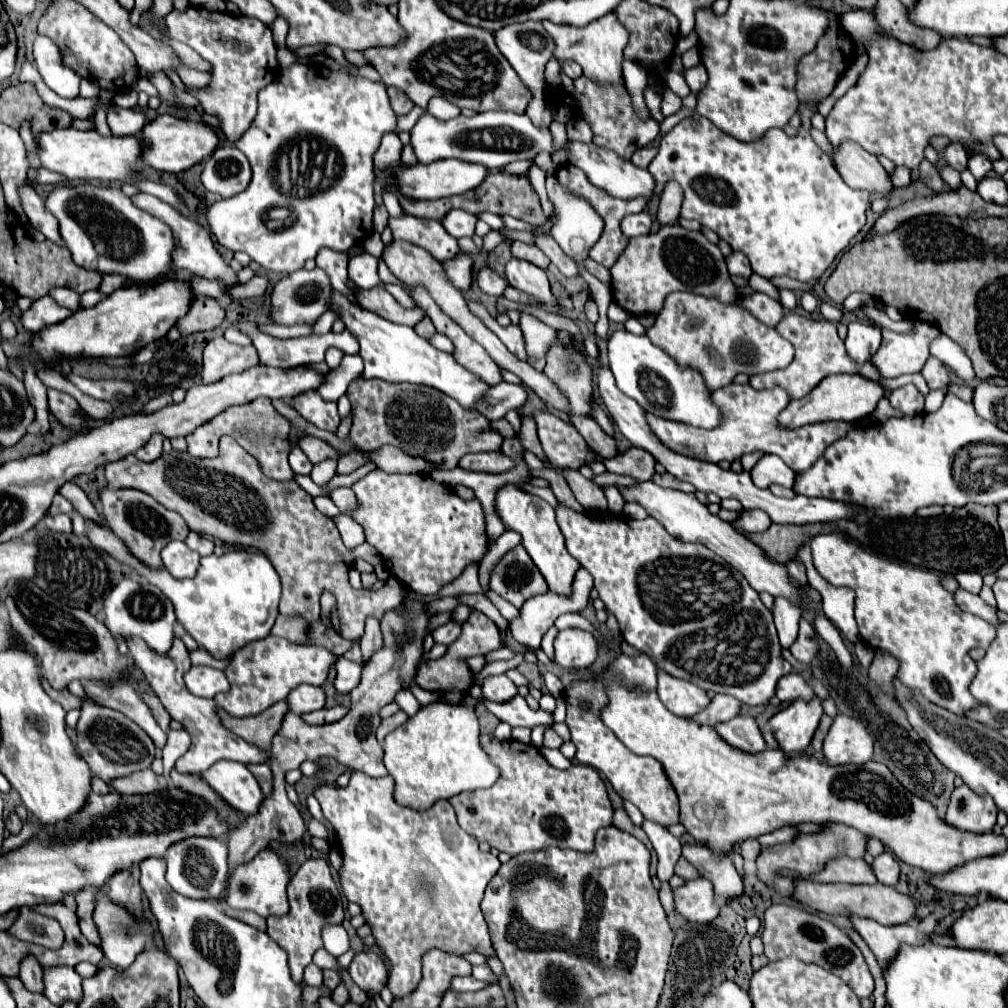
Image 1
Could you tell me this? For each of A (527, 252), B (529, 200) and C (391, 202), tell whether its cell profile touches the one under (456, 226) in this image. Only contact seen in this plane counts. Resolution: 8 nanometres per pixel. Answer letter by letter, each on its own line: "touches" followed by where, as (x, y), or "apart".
A: apart
B: touches (460, 209)
C: apart

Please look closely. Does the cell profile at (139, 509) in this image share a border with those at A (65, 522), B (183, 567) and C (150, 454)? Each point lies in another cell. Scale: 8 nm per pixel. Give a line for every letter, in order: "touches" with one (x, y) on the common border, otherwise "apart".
A: apart
B: touches (167, 544)
C: apart

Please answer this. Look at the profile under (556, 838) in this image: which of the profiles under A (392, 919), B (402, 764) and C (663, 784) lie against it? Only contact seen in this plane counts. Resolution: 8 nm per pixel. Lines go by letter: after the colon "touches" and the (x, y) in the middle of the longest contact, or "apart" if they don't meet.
A: touches (459, 823)
B: touches (492, 761)
C: touches (592, 767)

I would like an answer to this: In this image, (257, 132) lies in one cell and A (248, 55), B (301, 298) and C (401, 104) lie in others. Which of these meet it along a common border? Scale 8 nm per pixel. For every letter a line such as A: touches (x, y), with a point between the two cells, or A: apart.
A: touches (256, 103)
B: touches (294, 271)
C: touches (389, 101)

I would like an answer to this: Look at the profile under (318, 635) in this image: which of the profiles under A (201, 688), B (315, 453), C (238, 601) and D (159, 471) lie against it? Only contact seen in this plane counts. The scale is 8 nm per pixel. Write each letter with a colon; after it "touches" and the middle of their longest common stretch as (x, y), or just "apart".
A: apart
B: apart
C: apart
D: touches (348, 640)

